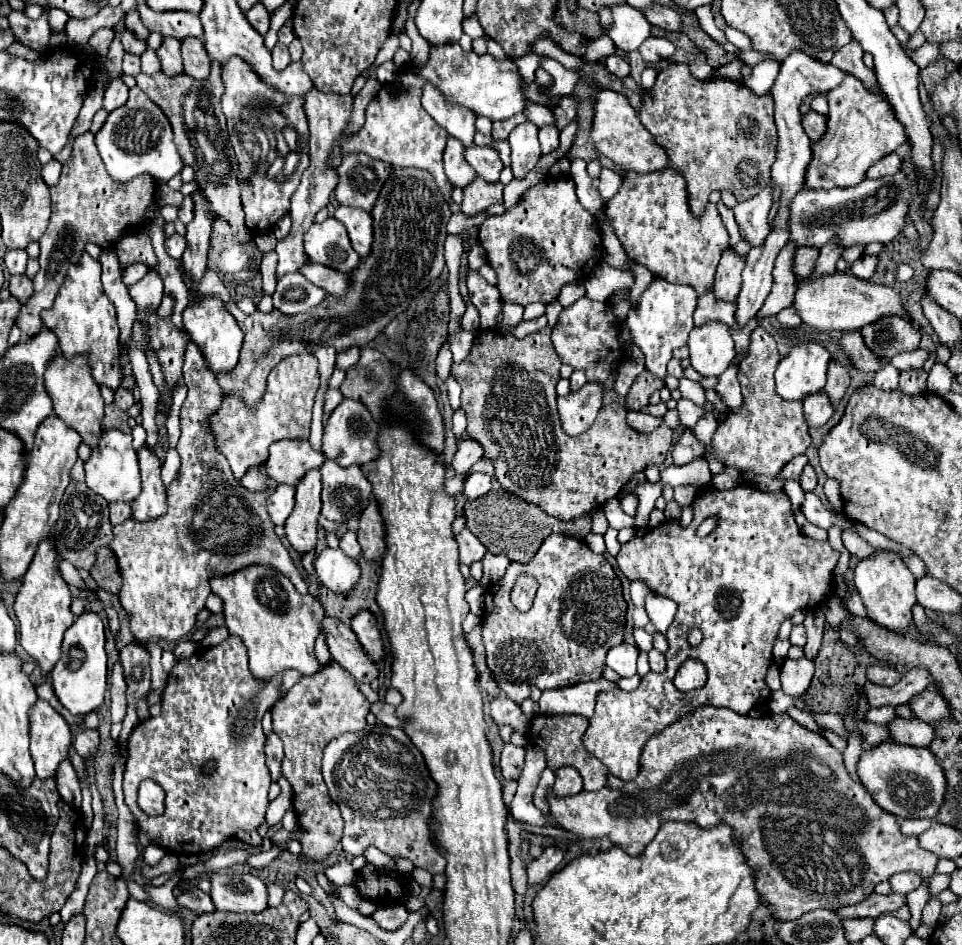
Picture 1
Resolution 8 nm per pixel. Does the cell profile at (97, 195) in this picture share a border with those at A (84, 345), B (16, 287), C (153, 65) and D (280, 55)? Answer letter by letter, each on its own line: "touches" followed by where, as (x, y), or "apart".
A: touches (59, 288)
B: touches (31, 293)
C: apart
D: apart

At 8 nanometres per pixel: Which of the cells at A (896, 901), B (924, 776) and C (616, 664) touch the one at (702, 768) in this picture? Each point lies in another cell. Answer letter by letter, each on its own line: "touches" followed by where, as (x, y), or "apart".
A: touches (854, 903)
B: touches (874, 800)
C: apart

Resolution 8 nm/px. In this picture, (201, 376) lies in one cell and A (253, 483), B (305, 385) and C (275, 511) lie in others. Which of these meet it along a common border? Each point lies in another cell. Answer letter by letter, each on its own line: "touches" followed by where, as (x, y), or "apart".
A: touches (249, 489)
B: touches (215, 441)
C: touches (266, 508)

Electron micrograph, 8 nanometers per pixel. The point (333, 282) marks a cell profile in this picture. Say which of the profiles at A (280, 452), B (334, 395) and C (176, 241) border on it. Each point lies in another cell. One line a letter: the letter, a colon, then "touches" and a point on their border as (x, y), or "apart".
A: apart
B: apart
C: apart

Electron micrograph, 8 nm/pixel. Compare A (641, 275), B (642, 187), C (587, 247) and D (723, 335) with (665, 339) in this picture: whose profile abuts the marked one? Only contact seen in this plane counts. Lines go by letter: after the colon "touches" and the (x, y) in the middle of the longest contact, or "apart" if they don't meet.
A: touches (643, 291)
B: touches (678, 283)
C: apart
D: touches (688, 335)

